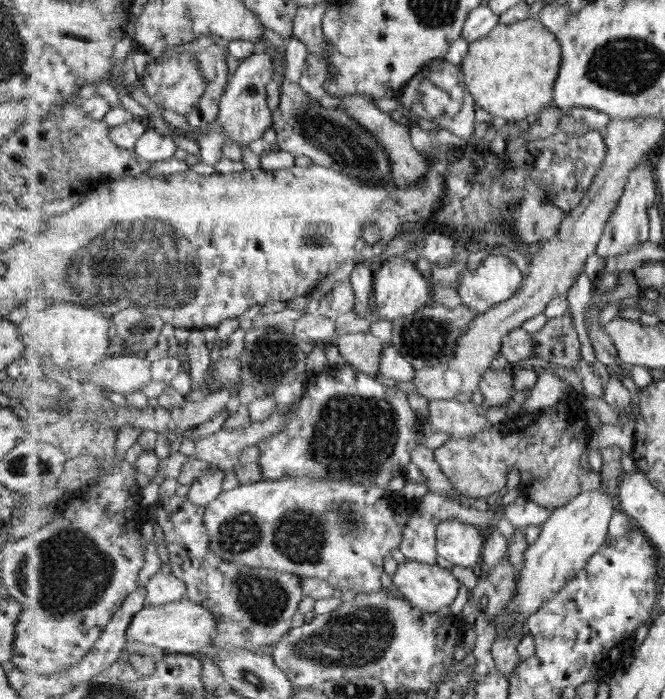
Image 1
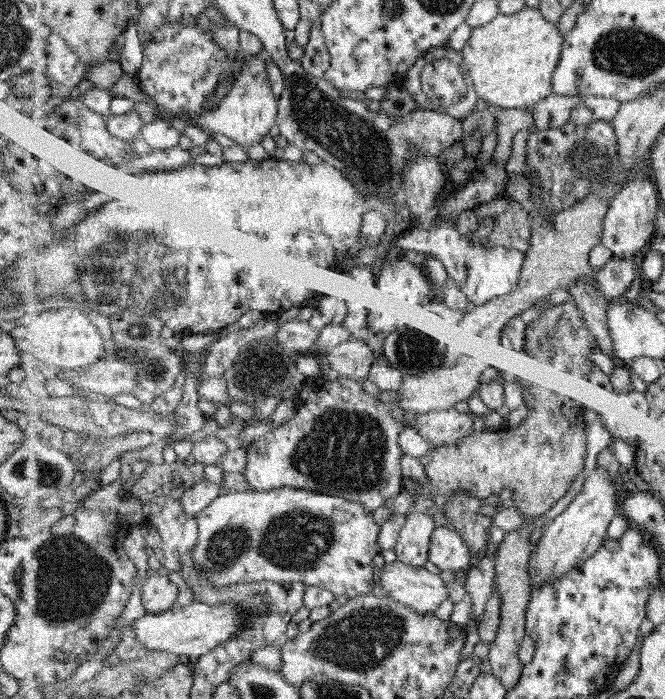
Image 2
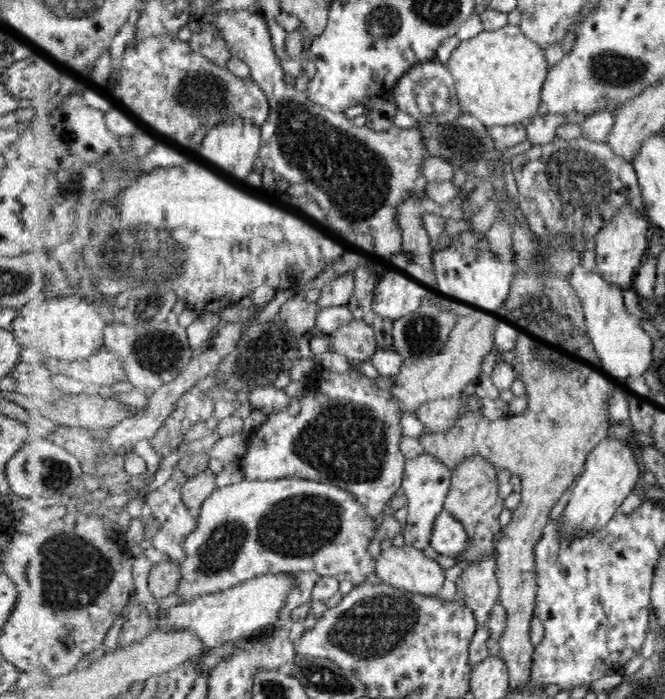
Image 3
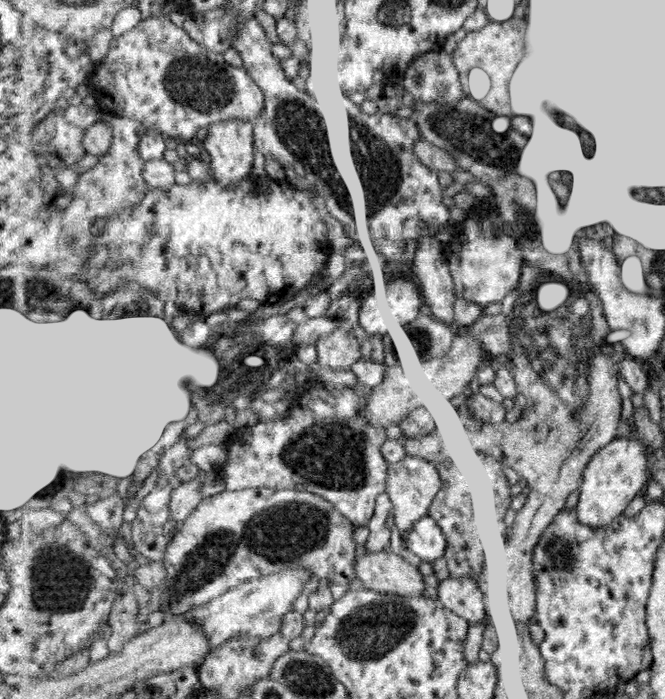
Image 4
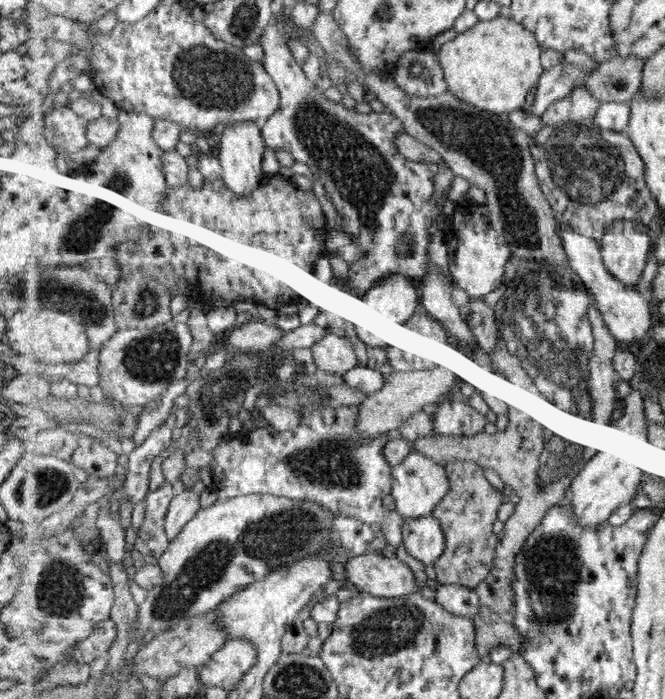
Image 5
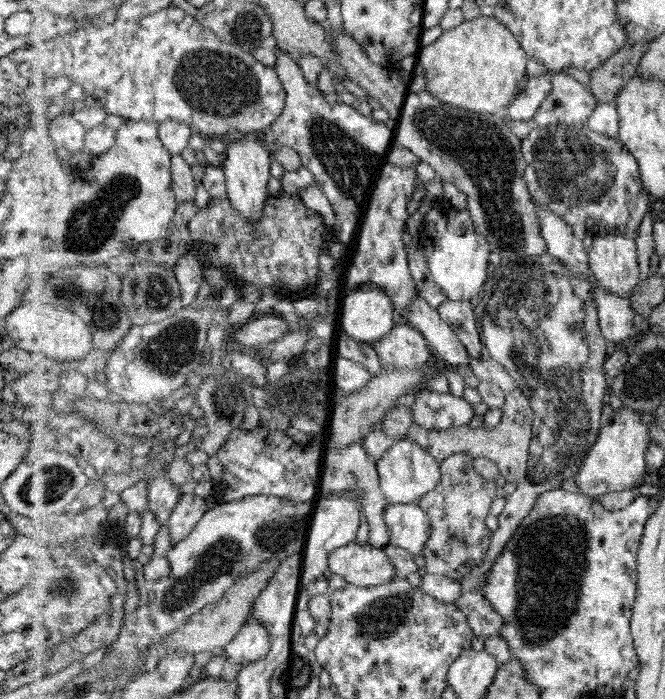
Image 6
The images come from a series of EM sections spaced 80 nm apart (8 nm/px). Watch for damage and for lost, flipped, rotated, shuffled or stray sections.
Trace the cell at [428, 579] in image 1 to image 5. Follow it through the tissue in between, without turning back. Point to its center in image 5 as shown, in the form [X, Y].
[375, 575]

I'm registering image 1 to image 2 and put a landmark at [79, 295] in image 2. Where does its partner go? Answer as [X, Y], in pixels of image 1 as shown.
[83, 288]

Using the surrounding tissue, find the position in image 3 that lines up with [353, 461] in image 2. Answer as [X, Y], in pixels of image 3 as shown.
[360, 447]

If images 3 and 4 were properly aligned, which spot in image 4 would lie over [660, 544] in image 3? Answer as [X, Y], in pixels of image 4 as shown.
[662, 553]

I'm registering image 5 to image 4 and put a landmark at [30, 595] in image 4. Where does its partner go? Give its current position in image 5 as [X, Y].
[35, 601]

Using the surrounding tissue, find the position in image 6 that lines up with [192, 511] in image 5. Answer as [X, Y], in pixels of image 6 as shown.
[204, 507]

